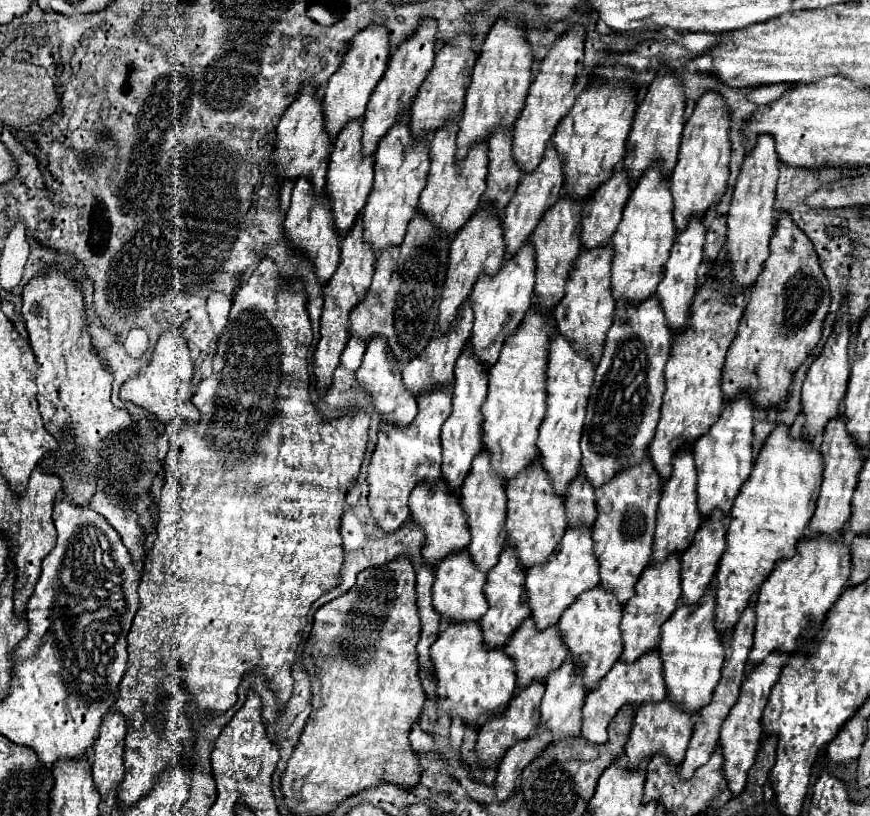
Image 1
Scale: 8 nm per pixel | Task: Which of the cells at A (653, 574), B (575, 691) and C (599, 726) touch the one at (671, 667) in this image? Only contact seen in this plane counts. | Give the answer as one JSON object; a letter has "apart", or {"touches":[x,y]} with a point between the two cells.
{"A":{"touches":[664,622]},"B":"apart","C":{"touches":[662,671]}}

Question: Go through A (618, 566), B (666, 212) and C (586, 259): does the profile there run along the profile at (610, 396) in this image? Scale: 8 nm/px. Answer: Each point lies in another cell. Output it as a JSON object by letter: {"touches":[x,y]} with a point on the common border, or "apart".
{"A":{"touches":[621,470]},"B":{"touches":[635,302]},"C":{"touches":[608,329]}}

